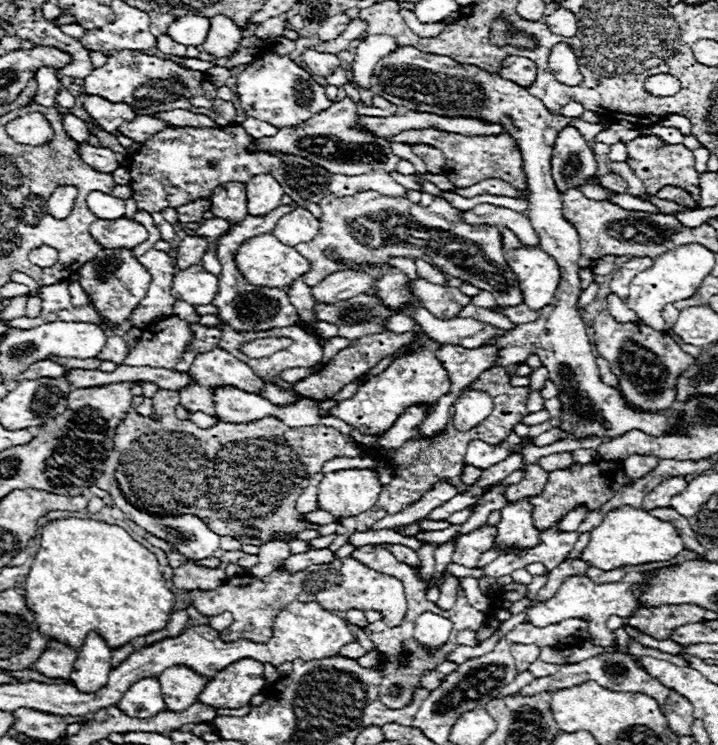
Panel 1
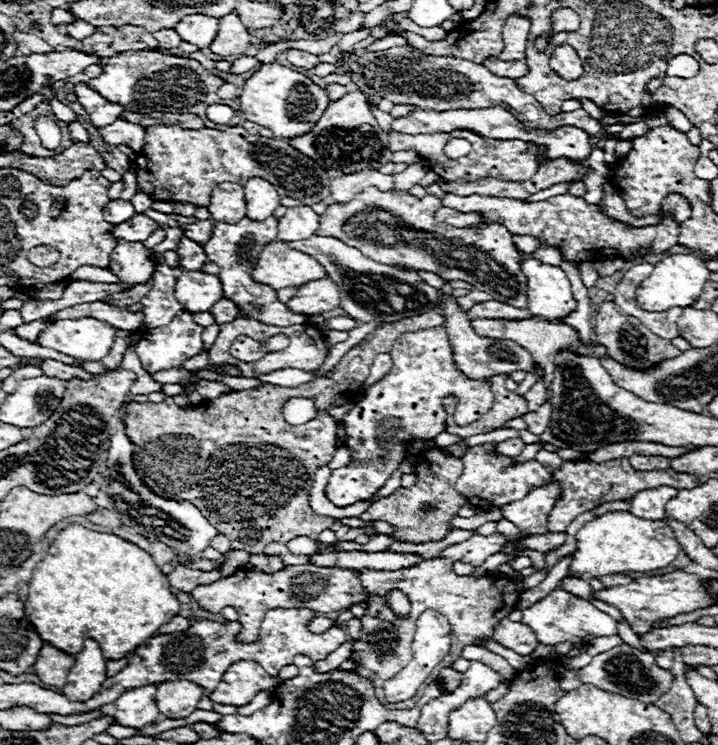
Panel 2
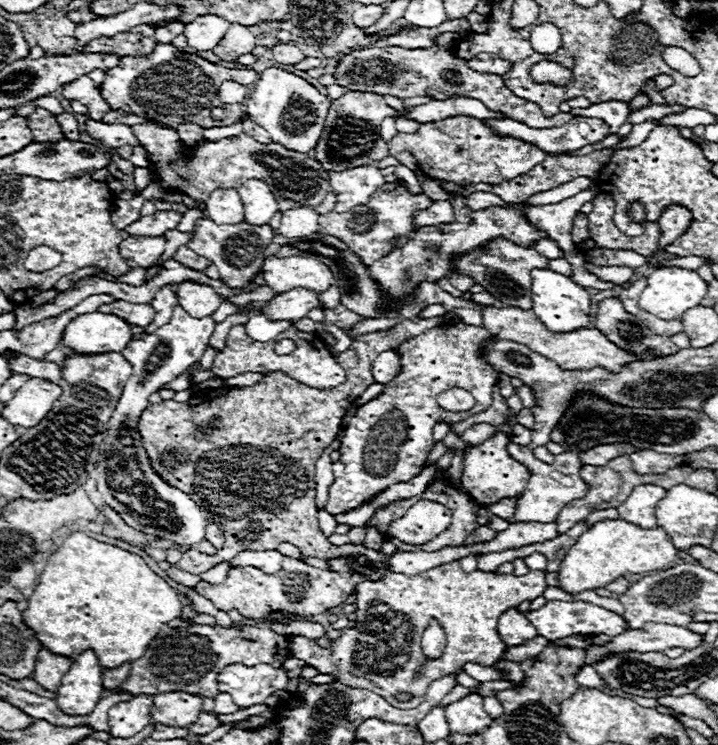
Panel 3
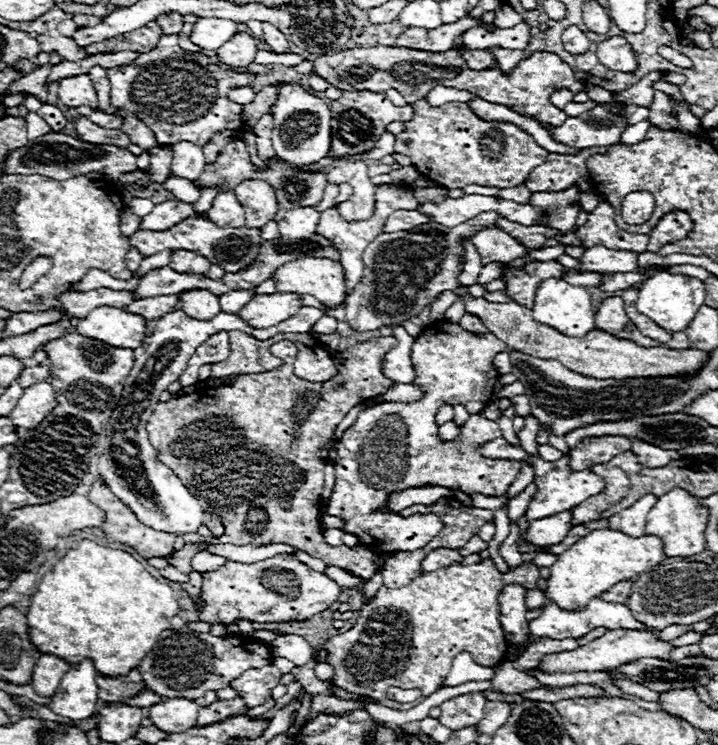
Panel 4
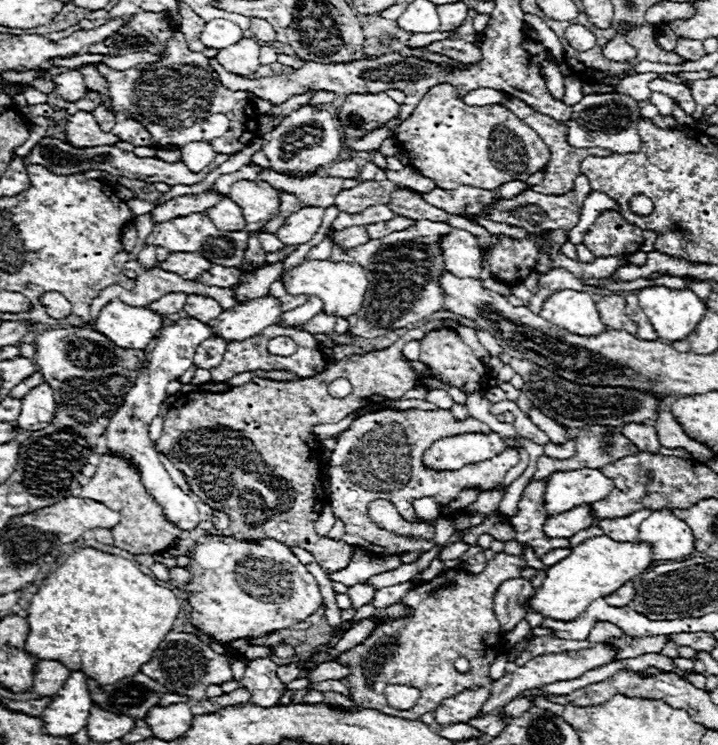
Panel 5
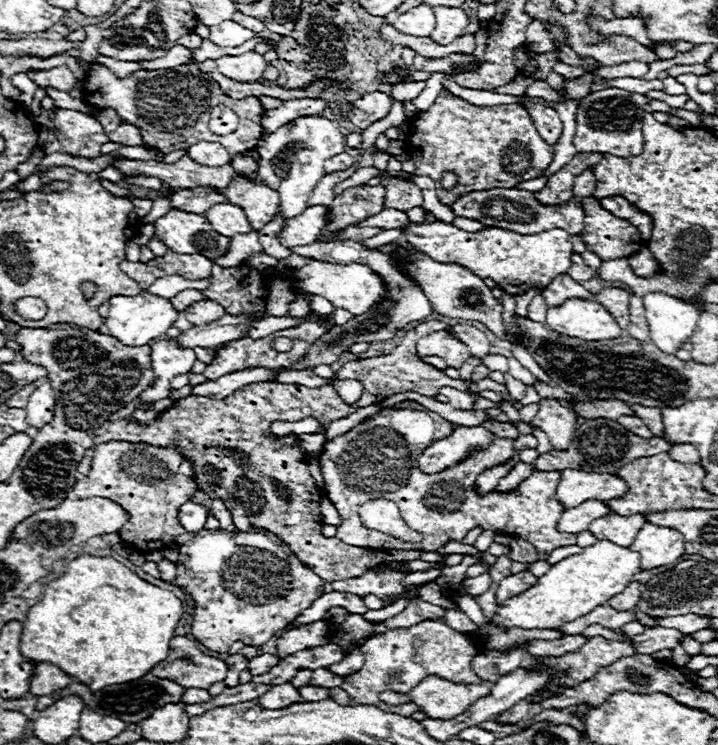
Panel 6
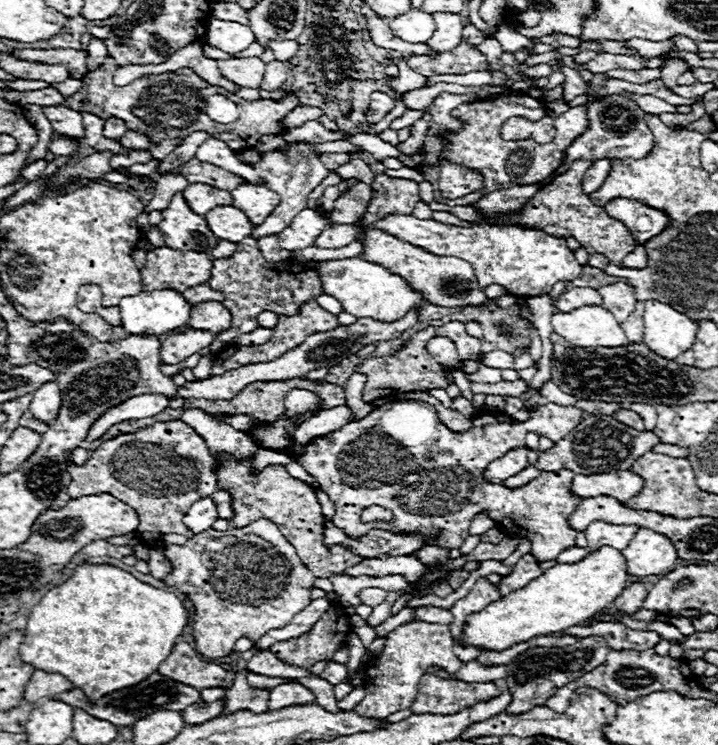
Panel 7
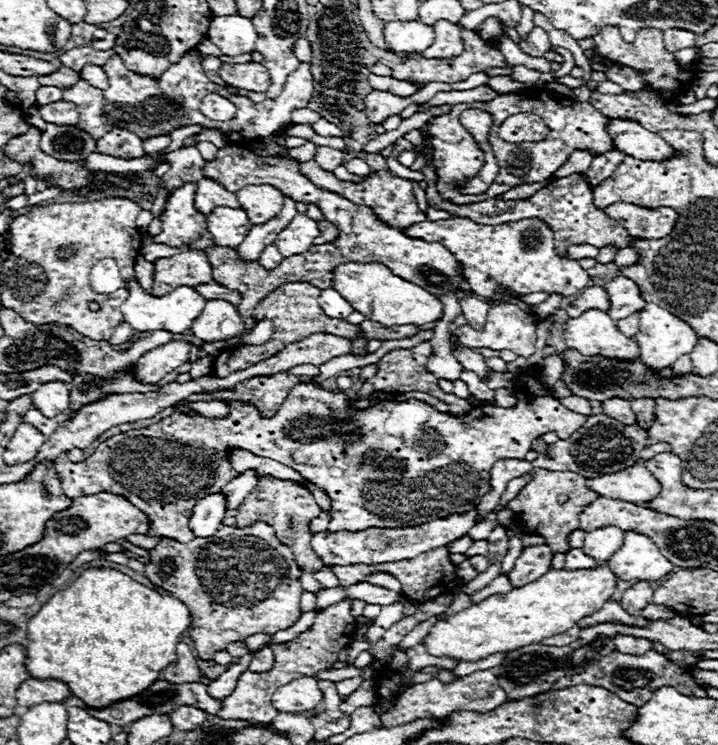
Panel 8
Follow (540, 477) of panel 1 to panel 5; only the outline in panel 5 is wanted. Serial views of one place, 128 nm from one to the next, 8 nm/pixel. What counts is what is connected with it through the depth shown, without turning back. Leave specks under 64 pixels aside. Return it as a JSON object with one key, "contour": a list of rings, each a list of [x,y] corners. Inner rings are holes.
{"contour":[[[442,328],[432,330],[420,340],[420,362],[424,362],[432,371],[433,377],[459,388],[466,395],[472,392],[484,392],[490,380],[484,362],[472,352],[468,344],[458,336],[458,332]],[[380,410],[368,412],[356,418],[350,430],[342,432],[338,444],[328,460],[328,478],[330,478],[330,508],[336,518],[340,518],[346,526],[346,534],[342,540],[350,546],[372,548],[372,554],[378,556],[398,556],[402,552],[428,552],[434,542],[422,538],[402,538],[380,526],[376,526],[368,516],[368,504],[378,498],[388,498],[396,510],[406,518],[414,520],[416,514],[412,510],[412,502],[420,496],[434,496],[438,504],[448,504],[458,496],[458,492],[466,488],[478,490],[494,490],[502,484],[502,478],[510,468],[518,464],[518,454],[508,448],[496,458],[466,464],[460,470],[430,470],[424,466],[422,456],[440,438],[456,436],[464,433],[491,433],[488,425],[469,417],[456,420],[449,410]]]}

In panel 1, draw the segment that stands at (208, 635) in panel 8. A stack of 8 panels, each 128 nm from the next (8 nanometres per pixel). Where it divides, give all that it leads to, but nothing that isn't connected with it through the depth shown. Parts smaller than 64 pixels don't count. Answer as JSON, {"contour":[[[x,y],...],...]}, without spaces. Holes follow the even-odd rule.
{"contour":[[[338,558],[330,564],[318,564],[310,566],[298,574],[288,572],[272,572],[272,576],[256,578],[252,574],[240,574],[226,584],[218,586],[216,590],[192,590],[190,592],[192,606],[198,608],[204,616],[216,616],[222,612],[232,612],[234,622],[226,630],[220,632],[224,640],[236,640],[238,636],[246,636],[248,640],[268,640],[270,638],[270,624],[276,620],[280,610],[290,602],[318,602],[322,608],[334,612],[344,612],[350,608],[358,610],[380,610],[386,624],[400,624],[402,616],[406,614],[406,596],[404,586],[398,578],[380,574],[364,564],[360,564],[356,558]]]}

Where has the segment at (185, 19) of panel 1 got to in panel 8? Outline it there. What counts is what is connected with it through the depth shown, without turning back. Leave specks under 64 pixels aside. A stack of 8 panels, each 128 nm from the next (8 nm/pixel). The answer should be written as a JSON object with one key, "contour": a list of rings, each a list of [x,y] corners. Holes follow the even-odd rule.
{"contour":[[[214,16],[210,22],[208,40],[220,48],[226,56],[238,56],[246,52],[254,52],[256,30],[250,18],[244,16]]]}

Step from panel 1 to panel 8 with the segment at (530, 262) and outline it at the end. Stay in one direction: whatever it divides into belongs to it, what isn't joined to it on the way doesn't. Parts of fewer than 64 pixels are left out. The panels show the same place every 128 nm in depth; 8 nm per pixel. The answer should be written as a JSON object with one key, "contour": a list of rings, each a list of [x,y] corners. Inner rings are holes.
{"contour":[[[586,310],[578,318],[568,318],[564,322],[564,342],[586,356],[598,354],[628,360],[640,354],[638,344],[626,338],[602,310]]]}

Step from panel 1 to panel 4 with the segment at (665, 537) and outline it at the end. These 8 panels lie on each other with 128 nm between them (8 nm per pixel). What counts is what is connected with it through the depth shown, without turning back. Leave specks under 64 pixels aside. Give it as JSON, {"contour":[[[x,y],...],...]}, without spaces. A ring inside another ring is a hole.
{"contour":[[[600,528],[582,536],[570,550],[562,552],[554,566],[550,566],[548,598],[560,608],[578,610],[586,600],[600,598],[602,592],[610,590],[620,580],[630,580],[636,574],[648,572],[666,558],[664,542],[658,536],[626,536],[624,532]]]}

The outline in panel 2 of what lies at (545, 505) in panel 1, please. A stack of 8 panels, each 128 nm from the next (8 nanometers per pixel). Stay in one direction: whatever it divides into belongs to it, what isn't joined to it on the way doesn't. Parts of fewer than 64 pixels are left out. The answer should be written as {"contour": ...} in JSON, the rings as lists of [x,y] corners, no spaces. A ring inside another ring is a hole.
{"contour":[[[618,458],[618,460],[602,462],[602,464],[596,464],[590,460],[576,460],[576,462],[568,460],[568,462],[564,462],[562,468],[558,468],[552,474],[554,474],[554,482],[562,484],[562,494],[548,516],[548,532],[564,532],[578,514],[582,514],[586,510],[594,510],[598,504],[604,504],[604,502],[632,498],[636,492],[646,490],[646,488],[654,488],[654,486],[662,486],[662,484],[670,484],[674,488],[694,488],[694,484],[700,484],[696,476],[678,474],[678,472],[670,472],[670,470],[638,472],[638,470],[630,468],[628,458]]]}

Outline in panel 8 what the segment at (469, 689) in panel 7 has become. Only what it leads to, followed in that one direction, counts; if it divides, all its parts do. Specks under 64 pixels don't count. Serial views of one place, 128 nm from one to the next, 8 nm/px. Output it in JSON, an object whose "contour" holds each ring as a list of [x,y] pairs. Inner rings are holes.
{"contour":[[[480,670],[480,672],[474,672],[454,684],[448,684],[444,686],[440,680],[428,680],[424,684],[416,684],[412,688],[408,688],[400,698],[398,698],[398,708],[394,712],[388,712],[386,716],[380,716],[382,724],[386,728],[390,726],[396,726],[396,724],[404,724],[404,722],[410,722],[410,720],[416,720],[416,718],[422,718],[422,716],[448,716],[452,712],[458,712],[458,710],[474,710],[474,712],[490,712],[494,708],[498,708],[500,704],[504,704],[508,698],[506,698],[506,692],[498,686],[498,678],[490,672],[490,670]]]}

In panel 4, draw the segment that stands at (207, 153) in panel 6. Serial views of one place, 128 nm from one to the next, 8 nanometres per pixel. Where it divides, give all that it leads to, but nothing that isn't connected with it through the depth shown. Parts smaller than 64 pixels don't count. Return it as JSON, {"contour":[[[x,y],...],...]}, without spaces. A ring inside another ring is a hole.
{"contour":[[[178,142],[172,148],[172,166],[170,172],[178,178],[186,180],[196,180],[202,174],[204,166],[204,152],[200,146],[192,142]]]}

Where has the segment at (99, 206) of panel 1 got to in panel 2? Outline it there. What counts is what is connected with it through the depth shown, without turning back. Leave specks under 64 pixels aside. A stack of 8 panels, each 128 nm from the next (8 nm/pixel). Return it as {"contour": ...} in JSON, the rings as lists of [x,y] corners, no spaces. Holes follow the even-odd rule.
{"contour":[[[110,200],[104,210],[102,216],[110,222],[110,224],[120,224],[122,220],[128,220],[130,216],[134,216],[134,206],[128,200]]]}

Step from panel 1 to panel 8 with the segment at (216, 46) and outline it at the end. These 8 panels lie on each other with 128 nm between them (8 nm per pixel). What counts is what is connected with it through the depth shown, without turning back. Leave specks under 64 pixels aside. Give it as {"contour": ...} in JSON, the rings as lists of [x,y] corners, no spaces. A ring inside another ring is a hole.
{"contour":[[[224,62],[220,68],[220,78],[228,86],[250,92],[266,92],[270,84],[268,70],[260,62],[244,62],[244,64]]]}

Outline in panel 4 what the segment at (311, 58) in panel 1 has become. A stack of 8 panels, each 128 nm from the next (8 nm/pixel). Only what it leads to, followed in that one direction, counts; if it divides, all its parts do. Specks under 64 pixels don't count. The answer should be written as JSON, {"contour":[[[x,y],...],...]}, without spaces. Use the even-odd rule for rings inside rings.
{"contour":[[[264,22],[262,28],[264,28],[264,40],[266,40],[270,52],[274,52],[274,54],[288,54],[290,52],[290,42],[284,38],[284,34],[276,26]]]}

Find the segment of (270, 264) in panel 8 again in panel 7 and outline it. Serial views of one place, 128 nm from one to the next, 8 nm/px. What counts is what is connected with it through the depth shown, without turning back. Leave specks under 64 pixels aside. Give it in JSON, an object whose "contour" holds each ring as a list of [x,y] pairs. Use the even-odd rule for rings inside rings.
{"contour":[[[276,234],[258,238],[258,250],[262,252],[262,256],[268,262],[282,262],[282,260],[290,260],[292,258],[292,252],[286,252],[286,250],[282,250],[278,246],[278,237]]]}

